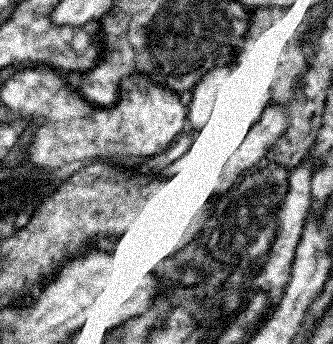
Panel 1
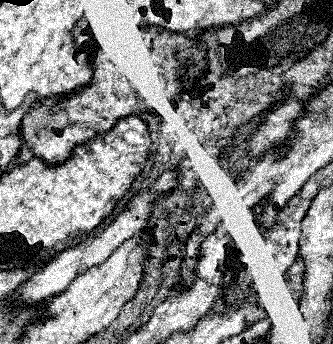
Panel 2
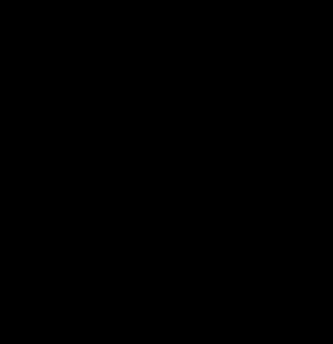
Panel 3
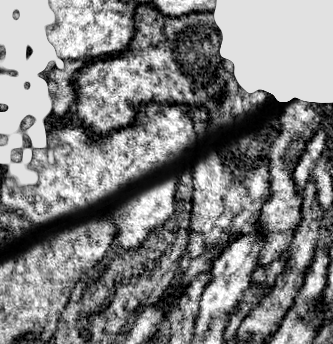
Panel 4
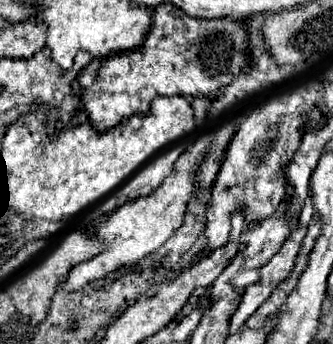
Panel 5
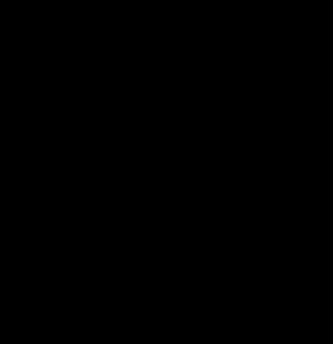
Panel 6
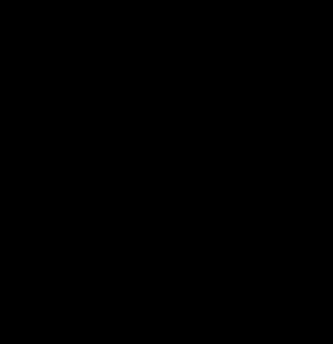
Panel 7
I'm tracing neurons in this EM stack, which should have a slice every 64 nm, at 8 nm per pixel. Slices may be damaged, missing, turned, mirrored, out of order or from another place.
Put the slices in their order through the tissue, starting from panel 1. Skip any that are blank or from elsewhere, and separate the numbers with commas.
1, 4, 5, 2

